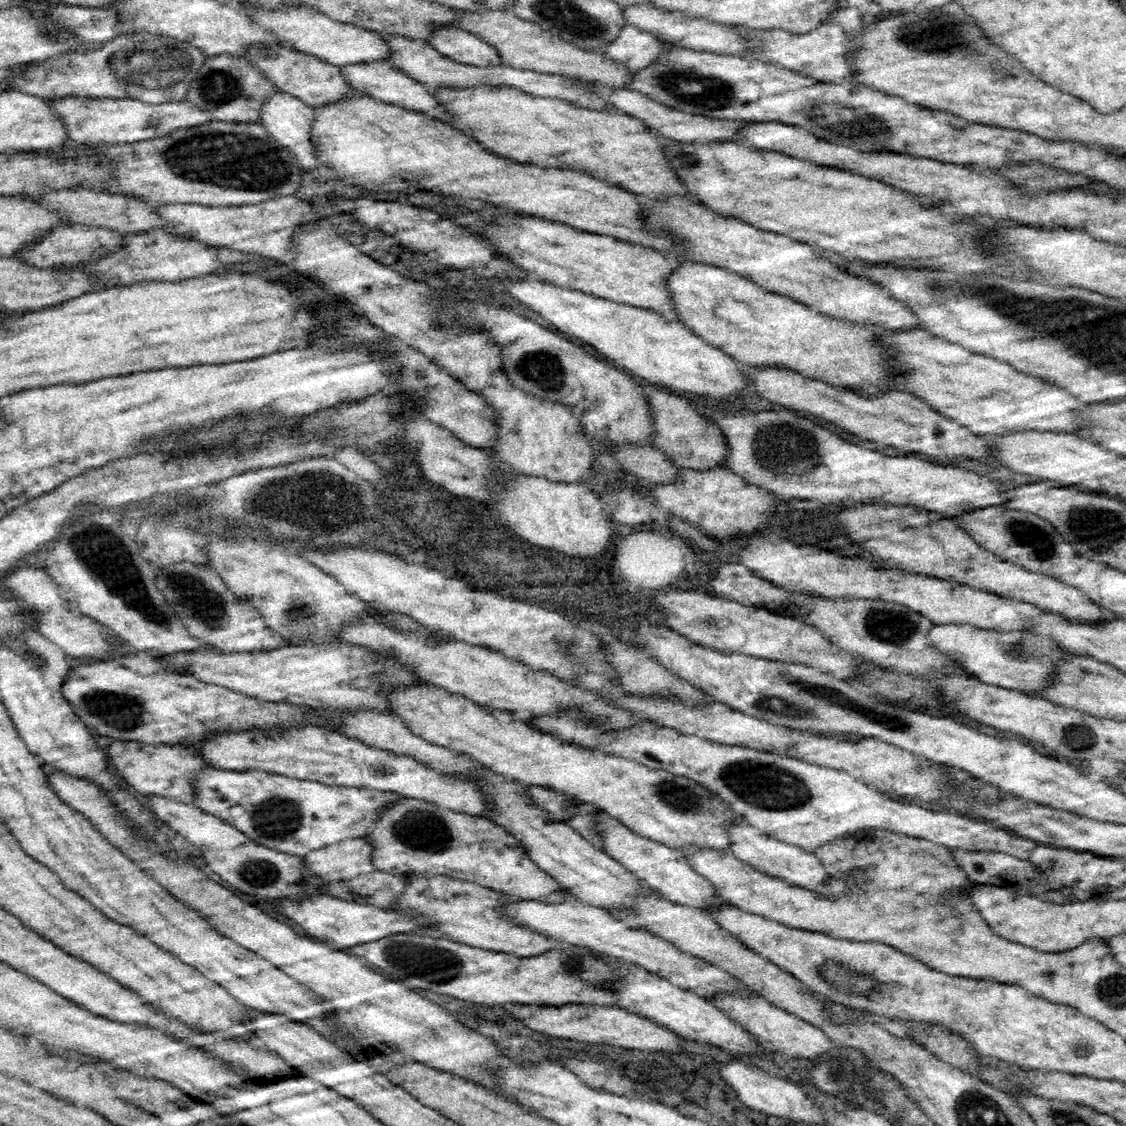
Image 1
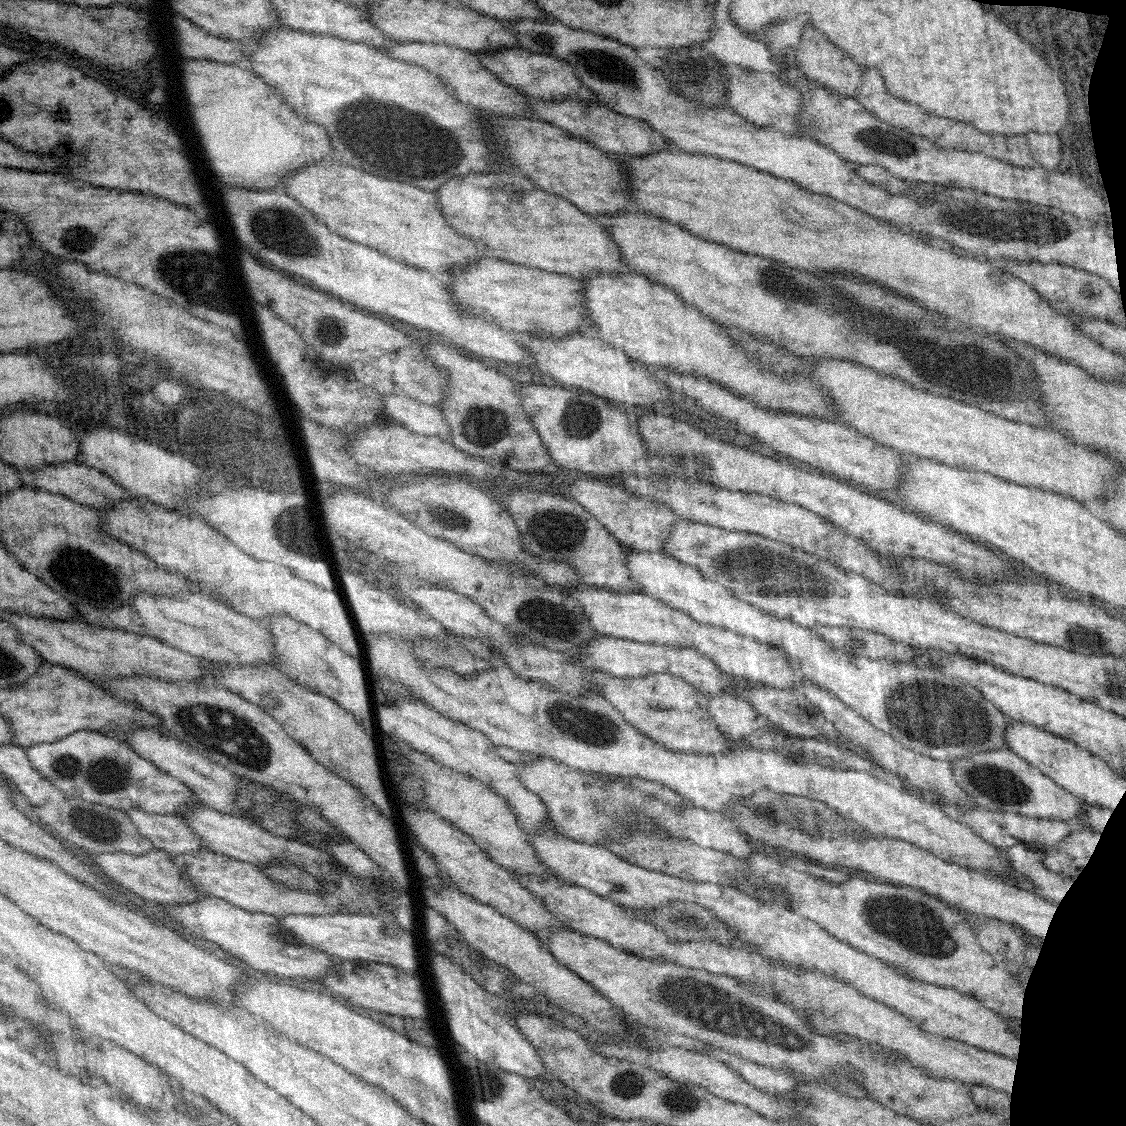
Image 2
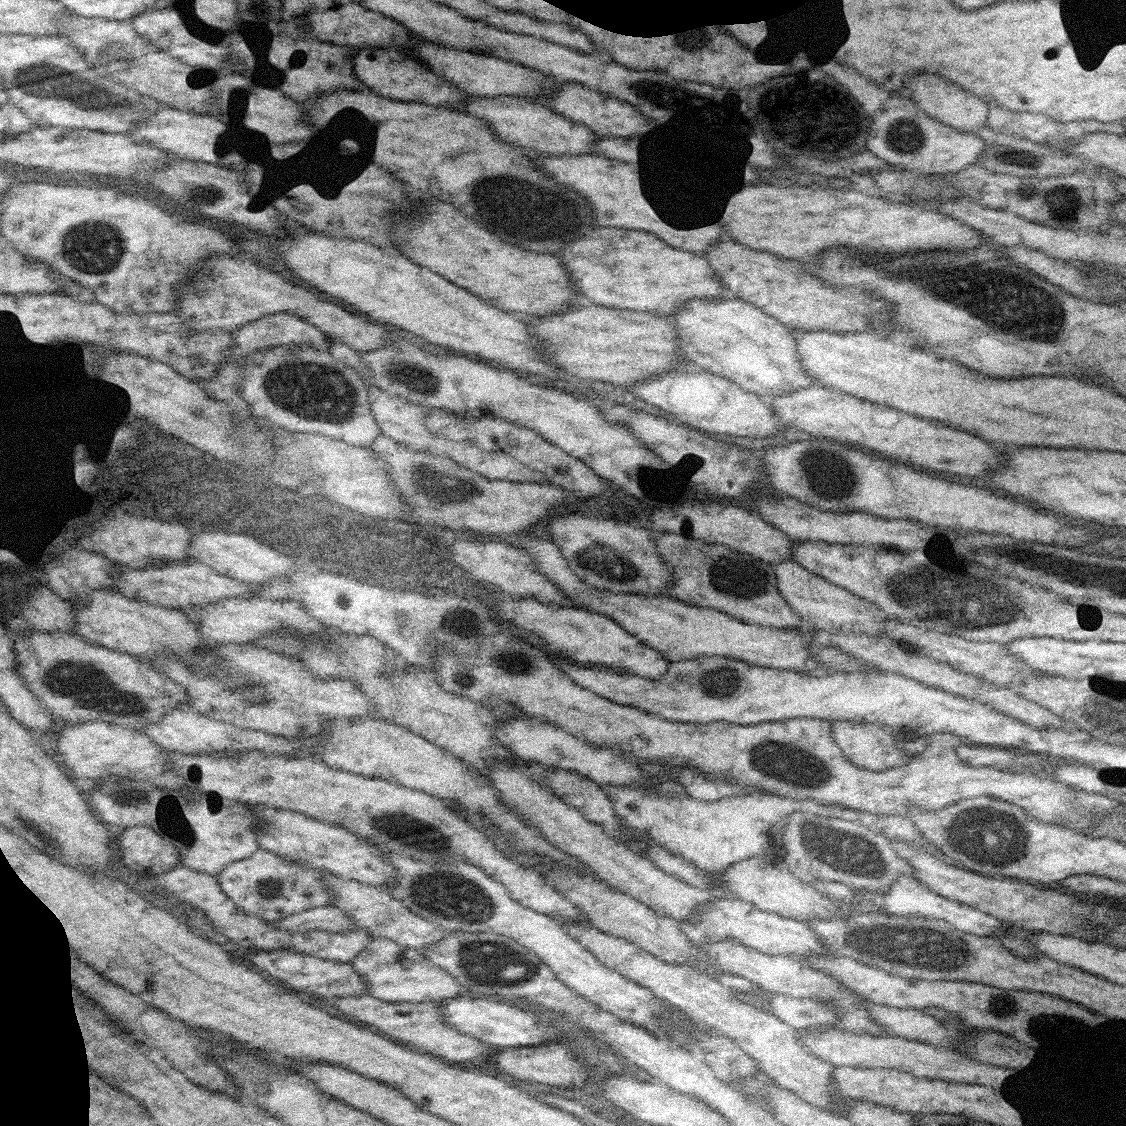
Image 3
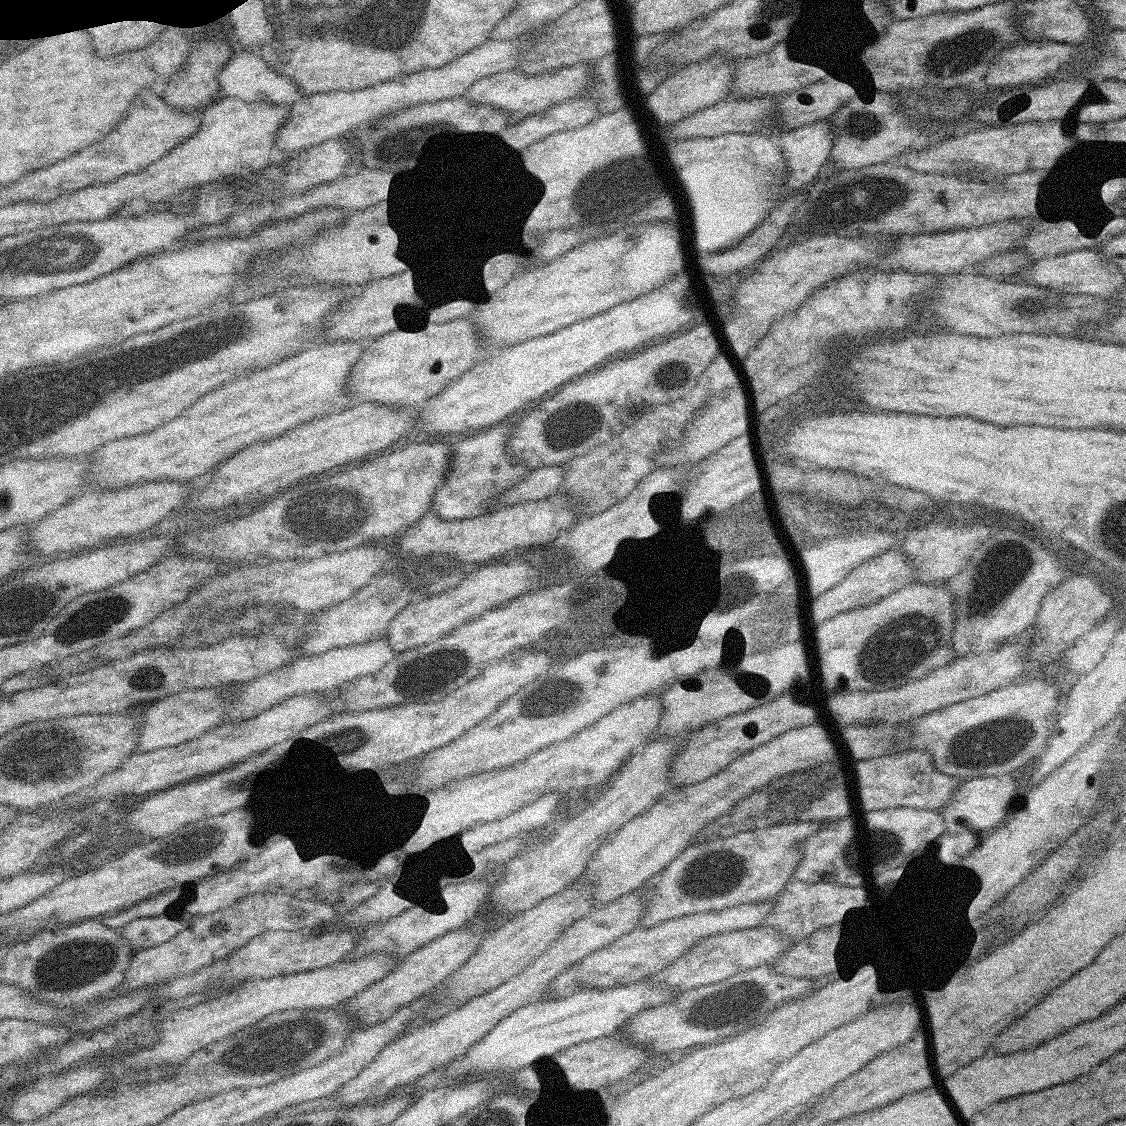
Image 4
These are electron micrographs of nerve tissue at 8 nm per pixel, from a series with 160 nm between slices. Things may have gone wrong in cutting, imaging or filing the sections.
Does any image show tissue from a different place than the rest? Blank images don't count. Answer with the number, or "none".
none

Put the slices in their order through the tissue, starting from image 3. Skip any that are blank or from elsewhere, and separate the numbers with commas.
3, 2, 4, 1

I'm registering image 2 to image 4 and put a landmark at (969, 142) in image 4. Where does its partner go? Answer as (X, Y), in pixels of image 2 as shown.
(65, 66)

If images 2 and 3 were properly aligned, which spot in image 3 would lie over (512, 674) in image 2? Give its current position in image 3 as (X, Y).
(721, 727)

